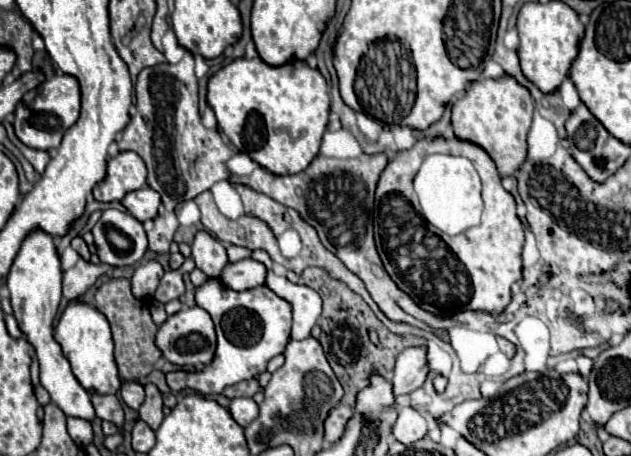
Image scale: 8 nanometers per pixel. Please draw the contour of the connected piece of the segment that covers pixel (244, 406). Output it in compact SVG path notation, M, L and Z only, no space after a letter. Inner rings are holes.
M233 398L229 404L229 412L235 418L235 422L245 428L249 422L257 418L259 406L255 404L253 398Z

